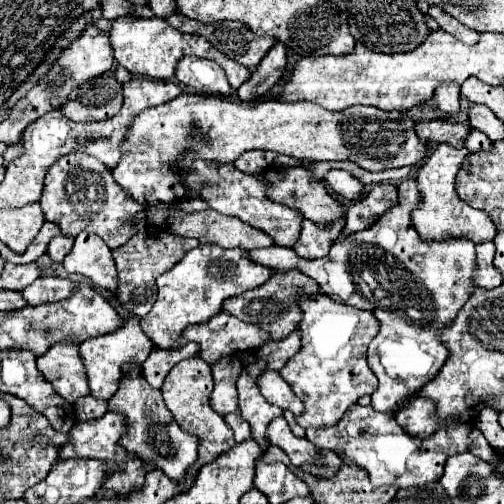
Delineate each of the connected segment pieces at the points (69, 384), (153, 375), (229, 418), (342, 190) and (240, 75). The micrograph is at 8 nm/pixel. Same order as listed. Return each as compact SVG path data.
M58 343L46 355L38 357L38 371L68 403L90 393L82 357L74 343Z
M188 343L184 345L182 349L160 349L160 347L154 347L154 351L148 355L148 359L144 361L142 369L144 369L144 377L146 381L160 389L162 383L164 383L164 377L170 373L170 369L180 363L182 359L188 359L188 357L196 357L198 355L198 345L196 343Z
M230 413L230 415L226 415L224 419L226 419L226 423L230 425L230 429L234 431L236 443L242 443L242 441L246 441L246 439L250 437L250 425L248 425L248 421L244 421L244 419L240 417L240 413Z
M332 169L328 173L326 183L328 183L328 187L334 193L342 195L348 201L356 201L364 193L364 183L360 179L356 179L354 175L350 175L348 171L336 171L336 169Z
M130 15L118 17L118 19L114 19L112 29L110 29L108 35L110 35L110 45L112 45L114 59L120 65L124 65L132 75L142 75L142 77L150 77L150 79L168 79L168 77L174 75L176 63L186 55L216 61L224 69L232 89L238 89L252 75L250 69L238 65L236 61L232 61L228 57L224 57L224 53L220 53L216 47L212 47L204 37L180 33L180 31L172 29L160 17L152 17L152 19L136 19L136 17L130 17Z

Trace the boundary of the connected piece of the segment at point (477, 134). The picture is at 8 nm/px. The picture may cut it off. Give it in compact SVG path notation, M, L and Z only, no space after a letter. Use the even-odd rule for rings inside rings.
M472 129L470 135L468 135L468 139L466 139L466 147L472 149L472 151L492 149L492 145L494 145L494 143L488 139L488 135L482 133L482 131L476 131L476 129Z

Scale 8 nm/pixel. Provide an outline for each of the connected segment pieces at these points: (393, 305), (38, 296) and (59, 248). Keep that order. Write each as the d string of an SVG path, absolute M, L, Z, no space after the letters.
M408 177L398 185L398 189L400 197L396 209L388 209L388 213L382 213L380 221L372 225L372 229L358 231L354 233L354 237L340 233L324 259L305 259L298 257L294 249L274 245L268 249L250 251L252 261L274 271L299 269L304 275L312 277L320 285L322 293L326 293L334 301L360 307L376 315L376 319L380 321L380 333L368 347L368 363L380 381L378 389L372 393L372 407L382 413L390 413L390 409L406 403L410 395L414 395L420 387L434 379L442 369L444 361L448 359L448 349L438 341L436 331L448 327L462 305L468 301L468 297L476 289L472 285L472 275L478 269L474 251L476 245L472 241L456 241L454 237L452 241L420 241L420 235L412 225L412 209L420 205L420 191L416 189L416 181Z
M38 277L28 289L22 291L24 299L30 305L42 305L42 303L52 303L52 301L62 301L74 293L76 285L72 285L70 279L60 279L60 277Z
M56 235L48 245L48 255L54 261L64 261L64 257L72 251L72 245L74 245L74 239L64 237L64 235Z

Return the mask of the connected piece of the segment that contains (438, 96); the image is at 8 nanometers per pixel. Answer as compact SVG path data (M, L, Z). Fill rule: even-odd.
M442 83L436 89L432 101L436 103L438 109L442 109L448 115L458 113L460 111L460 85L456 85L456 83Z

